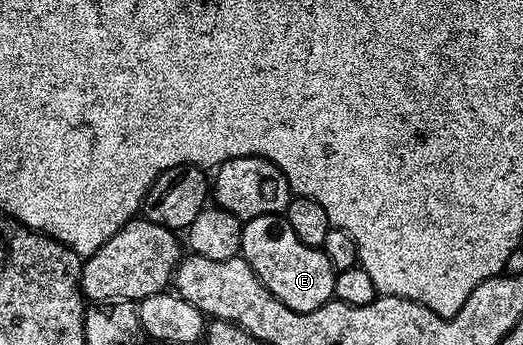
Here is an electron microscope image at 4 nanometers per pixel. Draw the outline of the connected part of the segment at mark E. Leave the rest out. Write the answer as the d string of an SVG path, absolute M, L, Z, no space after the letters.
M283 215L259 216L243 221L240 229L240 256L248 263L250 270L258 274L262 286L266 286L266 290L270 290L270 294L274 294L274 298L278 298L278 302L282 302L290 310L295 312L318 310L318 306L328 303L334 297L337 274L335 266L330 262L330 258L326 258L323 248L306 246L306 242L298 239L298 234L290 230Z

